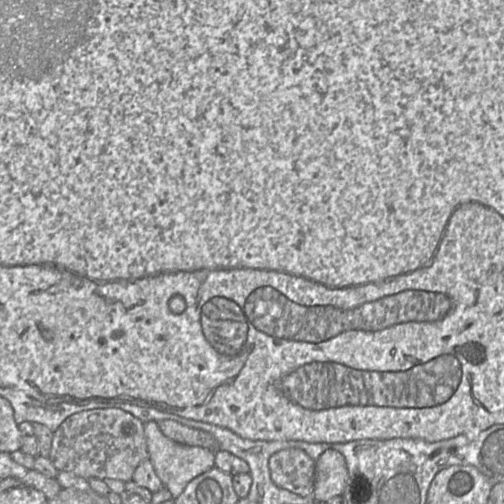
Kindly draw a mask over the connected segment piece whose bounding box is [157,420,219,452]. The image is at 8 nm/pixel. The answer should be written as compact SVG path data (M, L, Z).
M173 420L157 422L161 432L170 440L187 446L199 446L213 452L218 451L217 439L209 432L185 426Z

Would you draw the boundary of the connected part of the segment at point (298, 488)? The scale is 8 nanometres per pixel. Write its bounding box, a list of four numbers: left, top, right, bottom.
[269,449,315,497]

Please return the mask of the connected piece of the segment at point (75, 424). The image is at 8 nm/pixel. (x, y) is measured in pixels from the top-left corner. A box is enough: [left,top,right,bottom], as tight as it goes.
[48,408,148,482]

